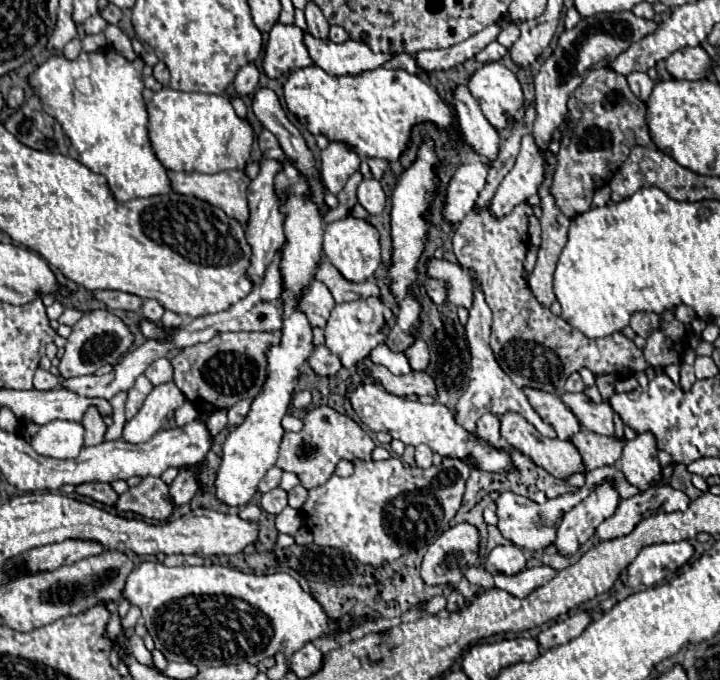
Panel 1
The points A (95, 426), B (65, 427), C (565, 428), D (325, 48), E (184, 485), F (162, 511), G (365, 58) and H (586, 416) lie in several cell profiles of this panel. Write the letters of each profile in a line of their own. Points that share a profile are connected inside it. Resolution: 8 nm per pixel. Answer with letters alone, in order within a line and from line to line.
A
B
C
D G
E
F
H

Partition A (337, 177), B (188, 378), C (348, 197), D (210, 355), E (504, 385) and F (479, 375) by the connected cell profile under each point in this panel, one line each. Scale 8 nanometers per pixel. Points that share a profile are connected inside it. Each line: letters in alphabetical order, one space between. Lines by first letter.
A
B D
C
E F

